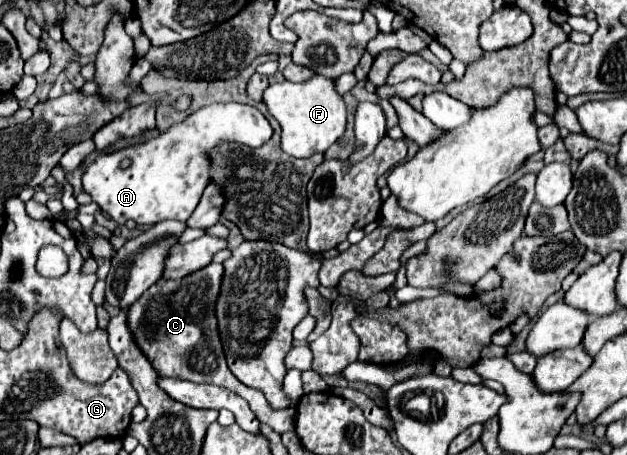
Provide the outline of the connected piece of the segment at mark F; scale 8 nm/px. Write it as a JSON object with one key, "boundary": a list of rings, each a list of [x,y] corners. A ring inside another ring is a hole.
{"boundary":[[[314,74],[306,82],[292,84],[288,80],[272,84],[264,90],[264,104],[268,106],[270,114],[282,126],[282,150],[294,158],[310,158],[314,152],[326,152],[344,132],[346,132],[346,104],[342,96],[336,92],[336,84],[332,78],[322,74]]]}

